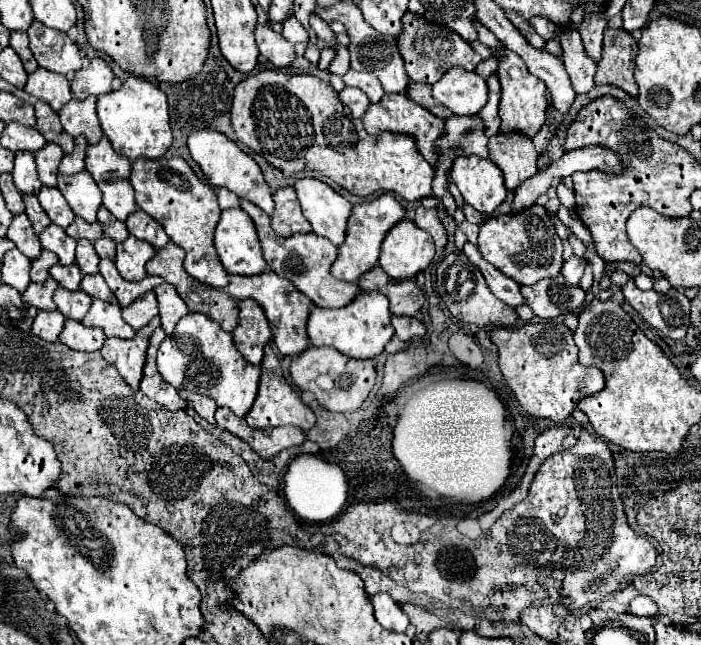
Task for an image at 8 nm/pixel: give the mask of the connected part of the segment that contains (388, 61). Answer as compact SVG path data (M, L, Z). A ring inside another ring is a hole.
M335 3L333 7L317 7L313 11L317 17L321 17L323 21L341 21L345 23L347 31L349 31L349 53L351 53L351 67L355 71L371 71L379 77L379 81L383 83L385 93L405 93L407 85L409 85L409 77L403 69L403 59L397 51L397 41L395 37L387 37L387 35L379 35L373 27L369 27L363 17L361 11L355 5L345 5L345 3Z

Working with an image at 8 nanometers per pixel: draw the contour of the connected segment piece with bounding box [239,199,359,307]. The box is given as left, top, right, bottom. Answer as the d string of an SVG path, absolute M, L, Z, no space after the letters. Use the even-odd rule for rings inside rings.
M241 199L239 207L253 219L253 223L257 227L259 241L261 241L263 255L265 255L269 269L275 271L279 277L289 279L317 307L343 307L359 293L359 287L355 283L345 283L345 281L331 277L329 267L337 257L337 247L329 239L323 239L315 233L299 233L299 235L291 235L291 237L277 237L275 231L271 229L269 215L263 213L259 207L255 207L255 203Z

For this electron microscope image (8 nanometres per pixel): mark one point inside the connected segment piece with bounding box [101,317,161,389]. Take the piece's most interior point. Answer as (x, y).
(128, 355)

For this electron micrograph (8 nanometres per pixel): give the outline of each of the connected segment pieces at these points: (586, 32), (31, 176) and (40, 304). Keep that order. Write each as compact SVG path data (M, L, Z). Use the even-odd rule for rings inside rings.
M587 15L587 19L583 21L583 25L579 29L581 39L583 39L583 45L585 45L585 51L595 61L599 61L599 57L601 57L603 31L605 31L605 27L607 27L605 15Z
M17 151L15 153L13 183L21 193L33 193L33 195L39 193L39 189L43 185L39 183L39 177L37 177L33 153L27 153L27 151Z
M49 277L45 283L31 283L31 285L27 287L27 291L21 295L21 299L23 299L25 303L35 305L37 309L51 311L51 309L55 309L53 293L55 293L57 287L59 287L57 281Z

